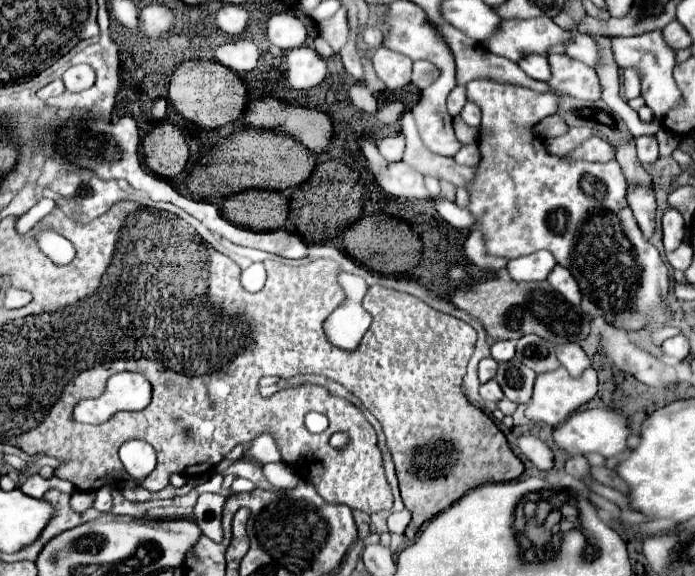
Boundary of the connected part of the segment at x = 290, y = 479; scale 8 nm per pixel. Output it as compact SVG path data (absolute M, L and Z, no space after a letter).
M284 462L268 463L262 467L262 471L276 489L294 489L298 485L299 477Z

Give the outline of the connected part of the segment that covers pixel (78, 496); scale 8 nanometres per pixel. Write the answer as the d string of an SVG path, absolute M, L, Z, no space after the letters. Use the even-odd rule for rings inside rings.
M76 489L76 491L72 493L70 503L72 503L72 509L74 509L74 511L82 513L82 511L86 511L88 507L92 507L92 503L94 503L94 491L78 491L78 489Z

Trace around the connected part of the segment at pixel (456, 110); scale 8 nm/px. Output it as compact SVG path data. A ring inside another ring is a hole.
M454 87L452 93L448 95L448 113L450 113L452 117L460 115L460 111L462 111L462 107L464 107L464 103L466 103L464 93L466 93L464 87Z

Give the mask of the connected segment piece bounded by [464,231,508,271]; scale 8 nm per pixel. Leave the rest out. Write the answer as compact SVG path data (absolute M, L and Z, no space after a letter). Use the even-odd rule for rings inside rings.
M480 231L470 233L470 237L464 243L464 251L466 251L466 257L478 267L488 267L488 269L498 271L498 269L506 267L506 263L508 263L508 259L504 259L504 257L492 257L486 253L484 235Z

